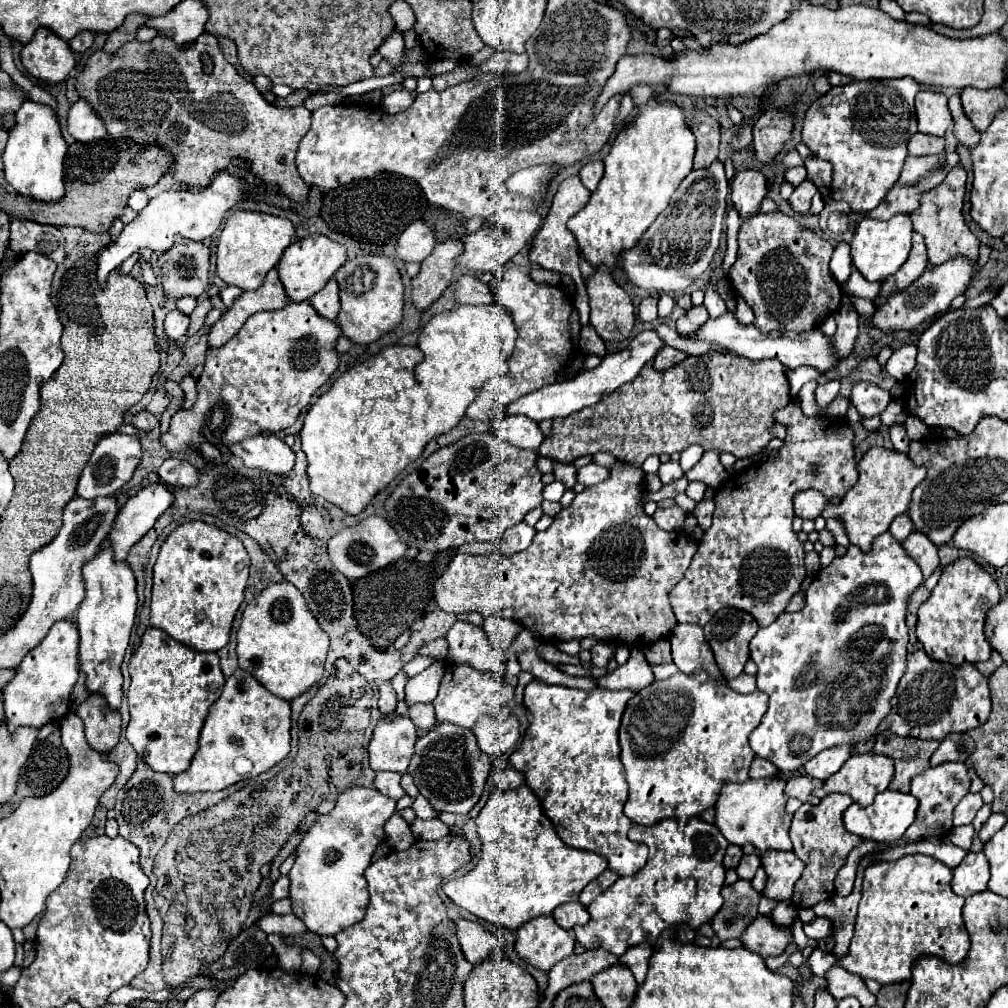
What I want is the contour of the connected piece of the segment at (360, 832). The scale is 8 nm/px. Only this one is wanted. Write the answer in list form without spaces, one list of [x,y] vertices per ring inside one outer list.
[[[370,788],[344,790],[332,812],[320,816],[296,848],[296,860],[288,874],[292,912],[308,930],[320,936],[334,936],[360,922],[368,906],[364,870],[384,838],[384,825],[396,811],[396,801]]]

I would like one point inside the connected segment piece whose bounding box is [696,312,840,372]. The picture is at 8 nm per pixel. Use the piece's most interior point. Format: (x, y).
(813, 348)

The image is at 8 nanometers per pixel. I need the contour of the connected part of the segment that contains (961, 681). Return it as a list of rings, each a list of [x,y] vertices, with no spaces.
[[[914,650],[906,658],[906,672],[890,700],[890,714],[880,722],[880,730],[876,734],[890,730],[896,736],[944,740],[950,732],[968,732],[982,726],[988,720],[990,710],[992,700],[988,680],[972,664],[956,668],[928,658],[924,650]]]

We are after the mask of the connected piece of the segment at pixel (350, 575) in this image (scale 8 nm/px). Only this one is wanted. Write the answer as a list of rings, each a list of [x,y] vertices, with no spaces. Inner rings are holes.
[[[370,516],[362,522],[358,522],[352,528],[346,528],[338,532],[336,536],[330,538],[328,542],[328,556],[332,564],[348,578],[348,580],[358,580],[368,576],[370,572],[376,572],[396,560],[400,560],[406,554],[406,544],[396,536],[394,528],[388,524],[386,518],[380,516]]]

